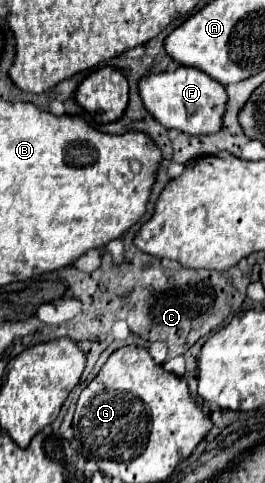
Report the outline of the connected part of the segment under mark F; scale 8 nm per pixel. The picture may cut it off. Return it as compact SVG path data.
M178 66L172 72L146 74L140 78L138 86L144 108L158 120L164 128L176 128L180 132L198 136L214 134L222 128L222 112L226 108L226 90L216 80L210 80L202 70L192 66Z

